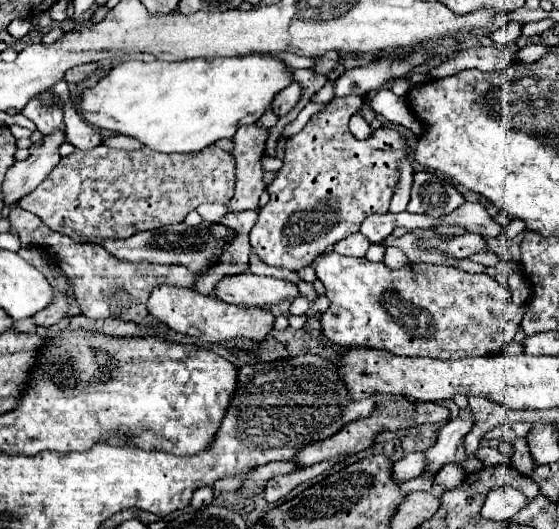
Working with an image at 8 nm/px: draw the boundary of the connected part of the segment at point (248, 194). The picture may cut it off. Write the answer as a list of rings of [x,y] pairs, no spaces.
[[[256,124],[238,128],[232,138],[234,146],[230,154],[236,160],[236,190],[226,204],[230,212],[258,210],[258,198],[264,192],[264,172],[260,160],[264,156],[266,138],[268,130],[258,128]]]

